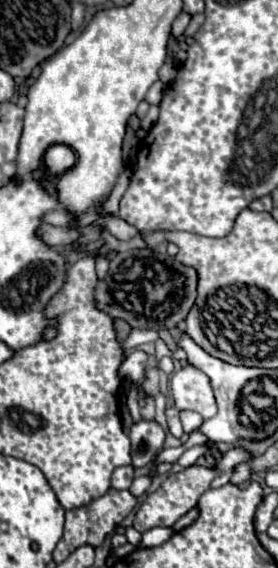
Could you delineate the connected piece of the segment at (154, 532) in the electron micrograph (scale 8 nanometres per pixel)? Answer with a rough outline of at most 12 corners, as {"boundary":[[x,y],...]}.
{"boundary":[[153,527],[143,535],[141,547],[163,545],[175,531]]}

